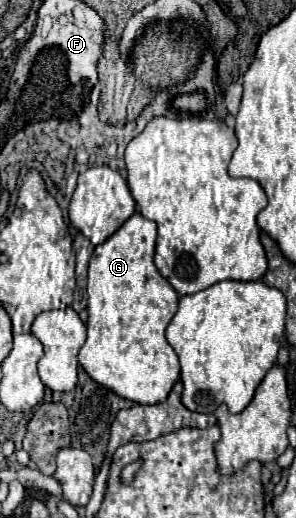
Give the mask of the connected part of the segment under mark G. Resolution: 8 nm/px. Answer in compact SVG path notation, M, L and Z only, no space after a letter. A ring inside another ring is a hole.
M136 212L124 222L124 226L120 226L120 230L116 230L116 234L112 234L112 238L94 248L87 274L87 338L78 354L78 362L92 380L136 404L164 402L174 382L180 378L178 356L164 338L164 330L178 310L180 296L154 266L154 246L156 224Z

